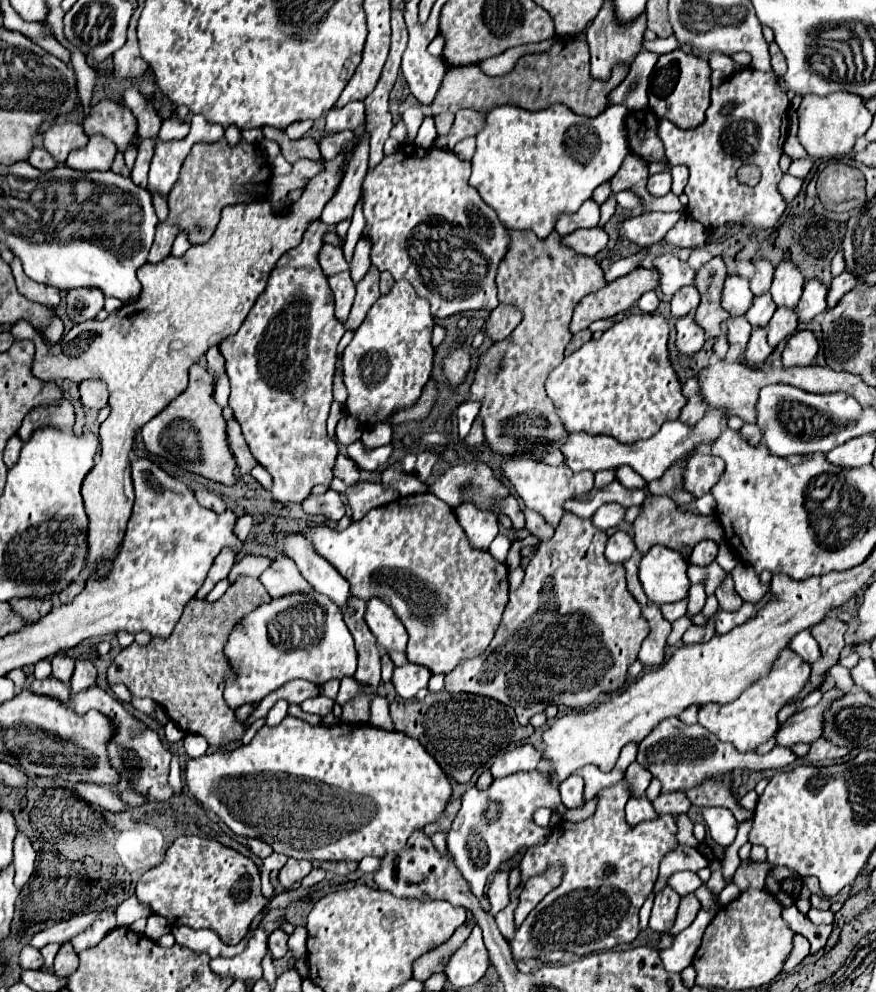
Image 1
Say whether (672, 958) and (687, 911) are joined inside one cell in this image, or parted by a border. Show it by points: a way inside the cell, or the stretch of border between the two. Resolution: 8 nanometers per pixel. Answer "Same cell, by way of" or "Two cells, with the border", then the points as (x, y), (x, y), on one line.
Two cells, with the border (674, 938), (693, 923), (697, 913), (702, 908)

